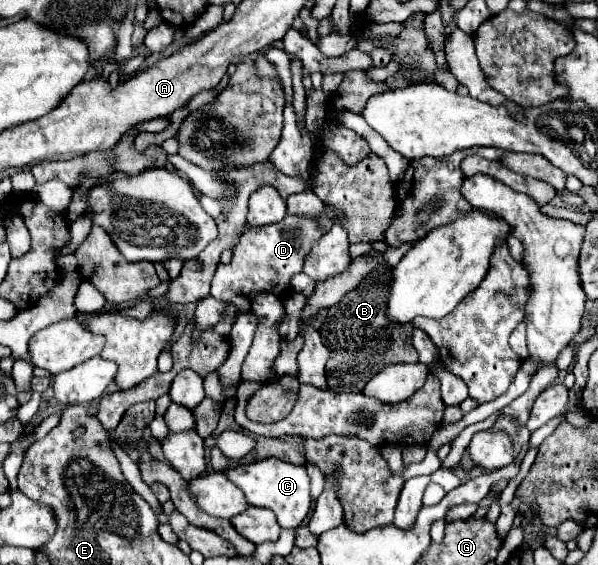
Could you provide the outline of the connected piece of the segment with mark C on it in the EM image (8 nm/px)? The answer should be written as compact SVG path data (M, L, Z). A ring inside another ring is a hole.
M268 459L268 461L254 461L248 465L240 465L236 469L228 469L224 475L228 475L228 479L244 491L250 505L272 509L282 529L300 527L310 513L312 497L310 497L310 477L306 473L306 467Z

